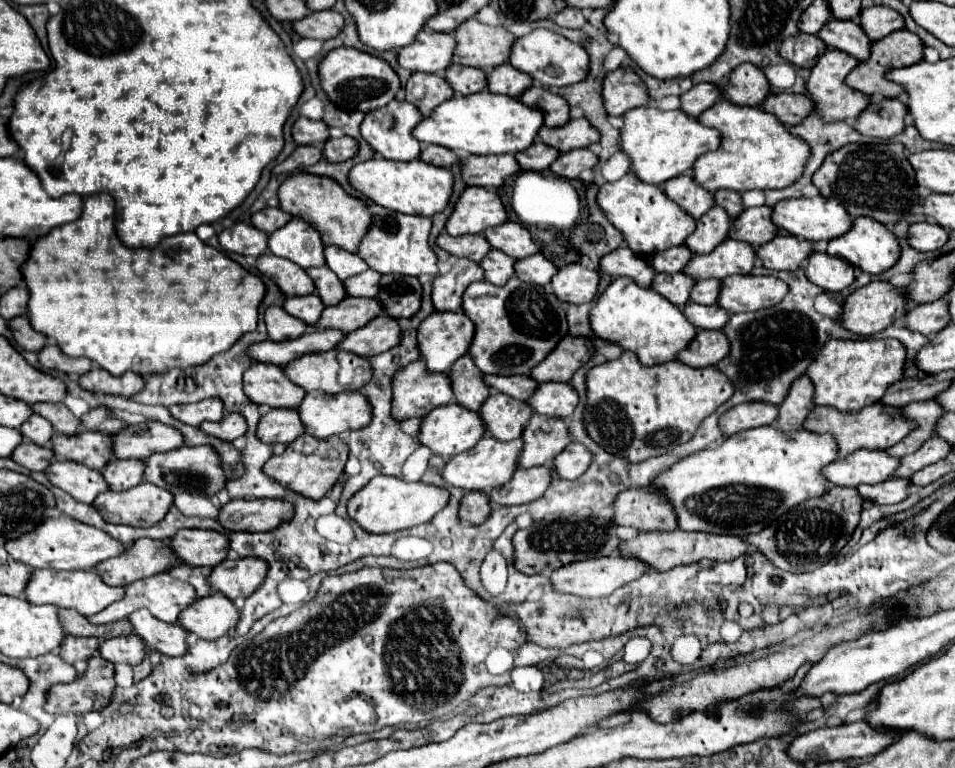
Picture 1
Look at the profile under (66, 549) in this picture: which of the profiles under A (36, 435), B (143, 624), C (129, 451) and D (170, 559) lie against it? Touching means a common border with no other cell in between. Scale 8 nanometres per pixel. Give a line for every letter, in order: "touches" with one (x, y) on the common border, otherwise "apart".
A: apart
B: apart
C: apart
D: touches (111, 558)

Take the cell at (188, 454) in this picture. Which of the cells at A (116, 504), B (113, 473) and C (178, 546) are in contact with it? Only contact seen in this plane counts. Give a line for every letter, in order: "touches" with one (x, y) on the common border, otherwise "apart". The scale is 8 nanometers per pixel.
A: touches (160, 487)
B: touches (143, 471)
C: apart

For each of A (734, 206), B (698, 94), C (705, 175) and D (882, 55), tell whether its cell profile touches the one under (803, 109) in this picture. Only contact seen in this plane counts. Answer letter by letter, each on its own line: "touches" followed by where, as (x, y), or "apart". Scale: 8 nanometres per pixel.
A: apart
B: apart
C: touches (775, 115)
D: apart

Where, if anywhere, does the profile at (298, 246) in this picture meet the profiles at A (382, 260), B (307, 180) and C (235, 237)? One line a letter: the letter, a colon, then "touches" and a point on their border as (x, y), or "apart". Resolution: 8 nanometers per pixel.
A: apart
B: touches (313, 227)
C: touches (267, 244)

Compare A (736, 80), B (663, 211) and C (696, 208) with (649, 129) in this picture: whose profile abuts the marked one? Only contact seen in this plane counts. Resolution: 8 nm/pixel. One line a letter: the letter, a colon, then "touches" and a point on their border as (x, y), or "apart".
A: apart
B: touches (644, 180)
C: touches (674, 177)

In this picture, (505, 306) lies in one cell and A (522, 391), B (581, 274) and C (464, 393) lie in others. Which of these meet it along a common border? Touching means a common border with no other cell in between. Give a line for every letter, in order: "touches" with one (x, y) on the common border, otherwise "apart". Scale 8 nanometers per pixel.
A: touches (506, 375)
B: touches (556, 295)
C: touches (474, 363)

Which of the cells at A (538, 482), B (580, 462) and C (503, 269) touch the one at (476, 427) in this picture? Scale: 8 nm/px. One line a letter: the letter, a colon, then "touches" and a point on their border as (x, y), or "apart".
A: apart
B: apart
C: apart

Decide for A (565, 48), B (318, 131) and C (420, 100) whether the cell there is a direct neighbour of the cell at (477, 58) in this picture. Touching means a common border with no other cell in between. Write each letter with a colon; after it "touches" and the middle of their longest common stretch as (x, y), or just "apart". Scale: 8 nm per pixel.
A: touches (510, 49)
B: apart
C: apart

